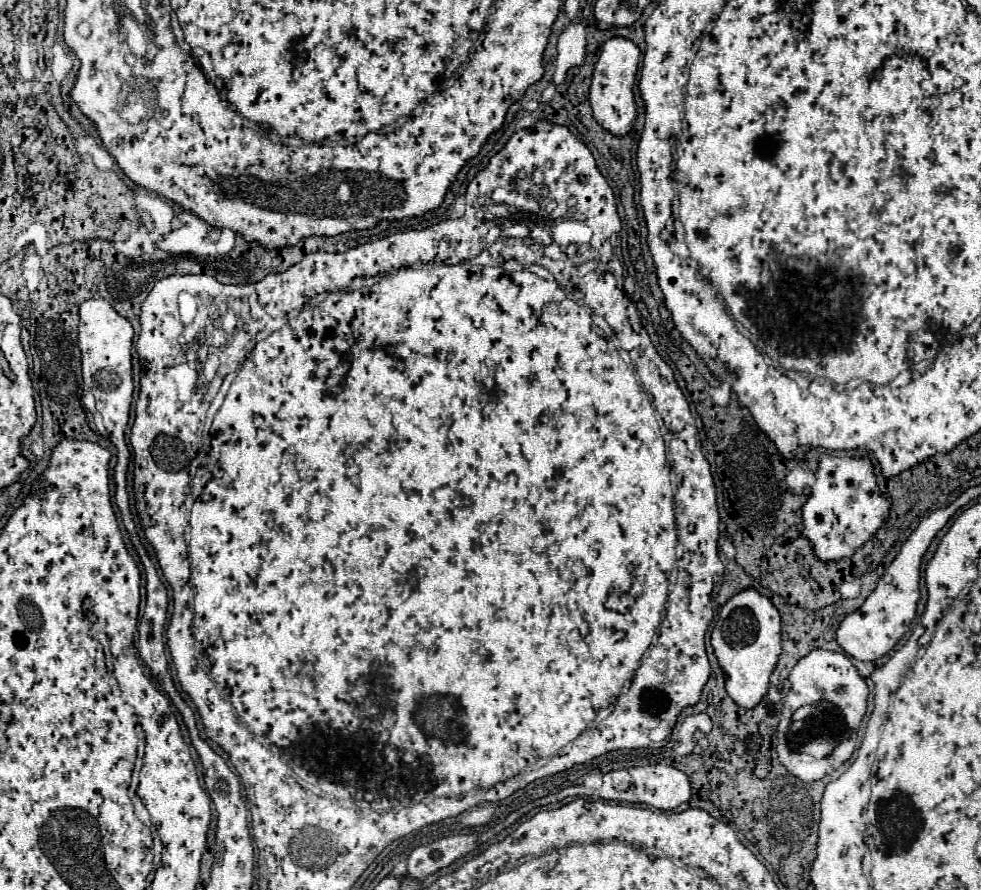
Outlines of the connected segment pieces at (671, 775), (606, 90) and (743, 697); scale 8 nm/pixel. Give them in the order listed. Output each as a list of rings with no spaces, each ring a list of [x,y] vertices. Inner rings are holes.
[[[665,764],[657,766],[640,766],[625,768],[625,770],[613,770],[603,776],[603,786],[599,790],[591,790],[593,798],[603,798],[603,800],[619,800],[619,802],[631,802],[631,804],[649,804],[659,810],[673,810],[679,804],[687,802],[691,796],[691,786],[689,778]]]
[[[611,38],[603,44],[601,56],[597,60],[597,68],[593,72],[589,102],[593,108],[595,120],[609,130],[613,136],[625,136],[637,118],[637,104],[635,104],[635,76],[639,68],[641,50],[627,38]]]
[[[749,588],[735,594],[719,612],[719,622],[713,628],[711,644],[715,656],[725,672],[727,694],[741,708],[753,708],[767,694],[769,678],[777,666],[777,658],[782,652],[781,626],[779,612],[769,602],[769,598],[761,596],[757,590]]]

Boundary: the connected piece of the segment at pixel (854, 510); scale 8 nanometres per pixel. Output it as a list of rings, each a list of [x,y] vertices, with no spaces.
[[[821,456],[815,470],[815,484],[803,504],[803,536],[811,542],[813,554],[821,562],[841,560],[855,554],[869,538],[877,534],[889,518],[891,498],[877,488],[873,464],[869,458]]]

